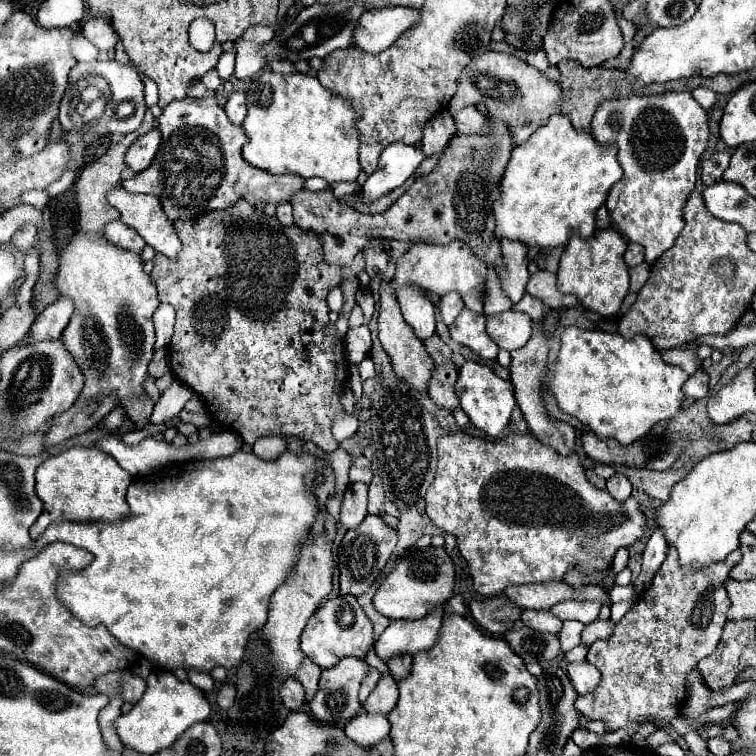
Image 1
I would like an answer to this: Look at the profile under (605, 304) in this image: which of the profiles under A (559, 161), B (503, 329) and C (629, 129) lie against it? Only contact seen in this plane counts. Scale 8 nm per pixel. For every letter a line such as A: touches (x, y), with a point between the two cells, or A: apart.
A: touches (579, 235)
B: apart
C: touches (620, 232)

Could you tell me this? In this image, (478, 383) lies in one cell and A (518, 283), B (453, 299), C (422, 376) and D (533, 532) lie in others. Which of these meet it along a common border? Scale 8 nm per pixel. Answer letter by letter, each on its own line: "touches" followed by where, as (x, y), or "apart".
A: apart
B: apart
C: apart
D: touches (496, 437)

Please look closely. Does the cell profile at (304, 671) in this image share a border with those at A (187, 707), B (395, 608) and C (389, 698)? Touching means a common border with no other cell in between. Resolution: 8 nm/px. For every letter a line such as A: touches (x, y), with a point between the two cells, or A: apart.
A: apart
B: apart
C: apart

